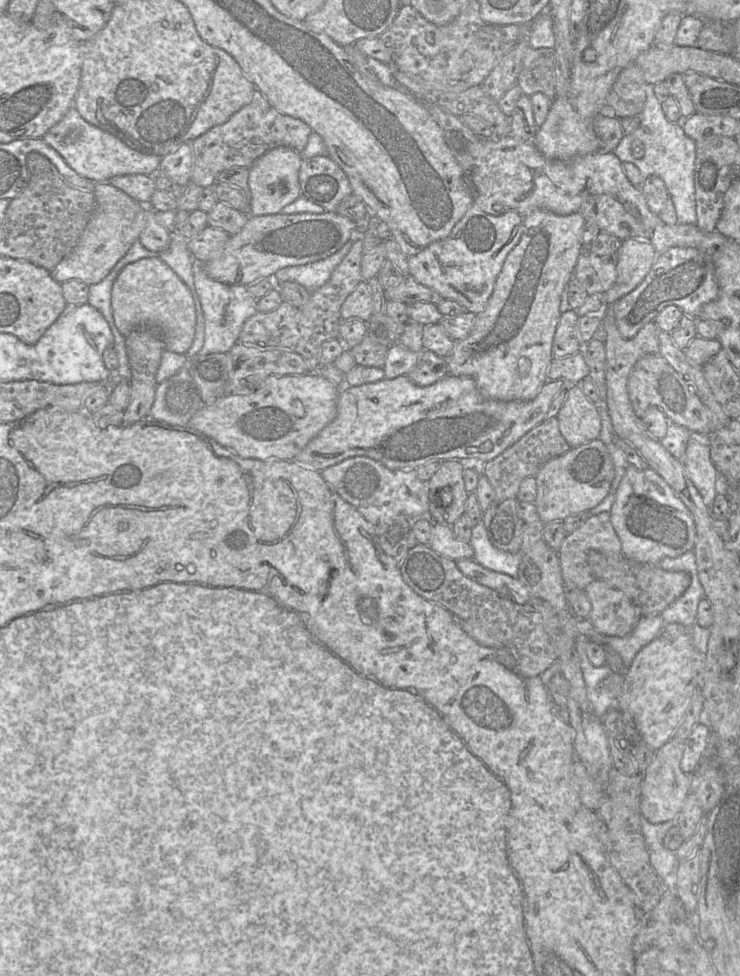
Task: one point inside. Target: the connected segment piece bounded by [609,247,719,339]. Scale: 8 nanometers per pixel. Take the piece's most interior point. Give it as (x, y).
(685, 277)

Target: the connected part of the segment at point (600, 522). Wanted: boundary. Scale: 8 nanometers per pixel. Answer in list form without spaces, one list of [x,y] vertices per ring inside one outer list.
[[[610,513],[592,515],[578,529],[564,538],[558,552],[561,574],[566,591],[585,590],[596,578],[588,566],[586,555],[589,550],[599,550],[607,556],[622,555],[621,542],[610,520]]]

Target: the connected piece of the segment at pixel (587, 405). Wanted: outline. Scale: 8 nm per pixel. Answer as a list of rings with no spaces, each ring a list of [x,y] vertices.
[[[579,385],[569,389],[556,418],[560,432],[571,448],[599,439],[602,420],[598,407]]]

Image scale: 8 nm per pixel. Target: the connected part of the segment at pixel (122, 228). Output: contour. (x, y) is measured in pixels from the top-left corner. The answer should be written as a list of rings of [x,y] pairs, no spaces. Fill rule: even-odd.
[[[97,183],[93,193],[95,208],[93,214],[71,252],[51,271],[51,277],[59,282],[80,280],[93,285],[102,281],[139,239],[146,226],[145,206],[122,190],[107,183]]]

